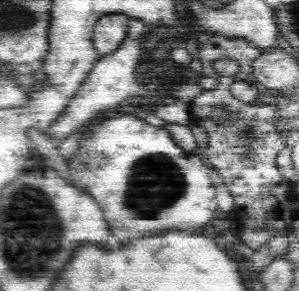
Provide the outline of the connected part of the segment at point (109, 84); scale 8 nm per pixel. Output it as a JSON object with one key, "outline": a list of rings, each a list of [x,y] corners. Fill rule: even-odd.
{"outline":[[[130,17],[126,38],[118,46],[118,50],[114,50],[112,54],[102,56],[97,60],[95,68],[91,70],[88,78],[81,84],[76,96],[70,100],[68,108],[64,110],[57,121],[49,126],[49,133],[46,133],[48,138],[54,139],[54,142],[58,144],[62,138],[72,136],[80,126],[84,126],[98,112],[102,112],[106,108],[114,108],[114,106],[122,104],[124,100],[128,100],[132,96],[144,94],[142,87],[136,83],[134,70],[136,70],[139,62],[138,58],[141,56],[142,37],[145,35],[146,25],[147,23],[142,19]]]}

